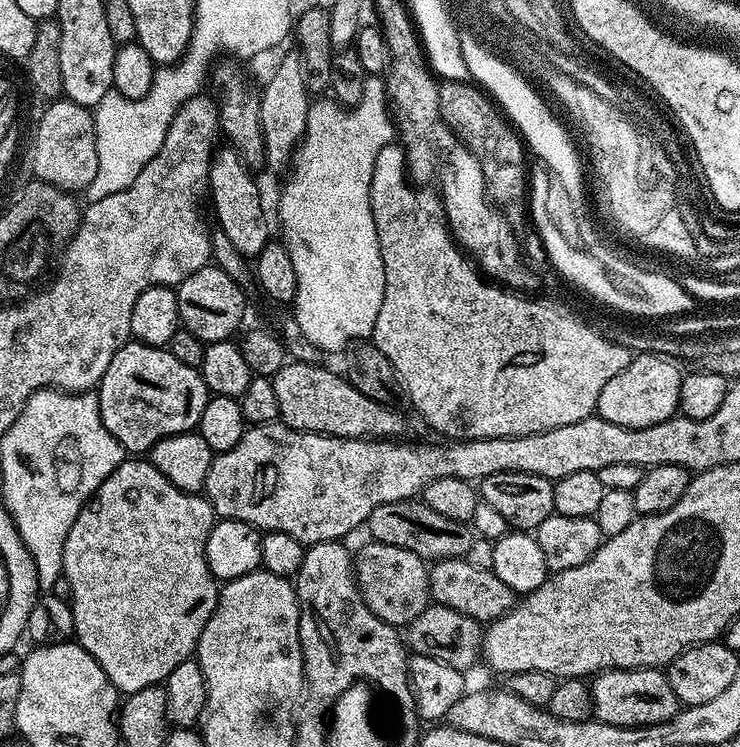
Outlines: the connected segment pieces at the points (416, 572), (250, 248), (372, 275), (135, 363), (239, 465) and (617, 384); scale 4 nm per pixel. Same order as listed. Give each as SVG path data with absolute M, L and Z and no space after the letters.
M375 542L368 545L354 556L356 585L360 587L366 606L382 622L393 626L407 626L430 603L428 590L429 565L418 554L402 550L402 546L386 546Z
M231 146L221 147L212 157L208 170L208 188L212 192L212 208L216 211L216 224L233 242L236 250L247 258L255 258L270 242L268 220L264 217L264 204L260 201L260 188L253 173L238 158Z
M367 77L361 101L355 107L341 107L328 100L309 107L304 138L290 165L292 177L280 192L282 243L288 248L296 275L294 317L303 339L321 348L324 354L347 349L353 342L371 337L378 306L382 306L384 267L374 214L370 210L370 178L374 174L378 150L394 140L394 120L386 103L386 84L381 77Z
M129 342L120 346L110 366L106 366L106 374L98 385L98 399L102 422L112 437L124 447L125 453L144 454L162 438L193 431L199 425L210 393L199 371L190 366L182 366L182 362L178 362L172 352L160 346Z
M277 422L274 424L257 424L255 426L249 427L247 431L244 433L244 437L238 442L238 446L234 446L230 450L226 450L225 452L217 452L213 455L212 465L210 466L210 470L208 471L208 477L206 478L206 482L203 486L203 491L206 493L206 499L209 504L212 505L213 513L217 517L223 518L225 520L241 520L242 522L246 522L247 524L253 524L258 530L263 530L264 532L281 532L282 534L290 534L290 538L298 538L298 542L302 542L306 546L311 546L314 544L327 544L329 542L340 542L345 538L343 536L348 536L352 531L355 530L356 527L363 525L365 521L367 521L368 516L372 513L375 508L378 506L382 506L386 502L398 502L399 500L411 500L417 494L423 493L425 486L430 482L434 482L438 478L462 478L463 480L467 480L469 482L476 482L485 480L487 476L490 475L490 470L494 470L494 468L498 468L498 466L504 466L504 462L508 464L510 460L508 460L508 444L506 444L506 452L504 452L504 444L500 444L500 442L496 442L496 438L486 438L485 440L457 440L455 442L448 442L444 444L400 444L404 442L397 442L392 438L365 438L362 440L347 440L346 438L342 438L341 436L329 436L327 434L321 434L318 432L299 432L297 428L289 428L287 424L283 422Z
M644 350L639 354L633 355L626 370L614 374L614 378L610 378L606 386L602 386L602 394L598 394L595 415L601 416L606 422L627 428L645 428L666 422L671 416L677 415L680 387L684 381L679 368L681 365L656 350Z

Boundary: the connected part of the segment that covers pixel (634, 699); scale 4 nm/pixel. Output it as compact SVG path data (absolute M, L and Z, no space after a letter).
M605 668L590 684L595 719L619 728L646 728L674 718L682 703L667 678L656 675L660 674L634 675L631 668Z

